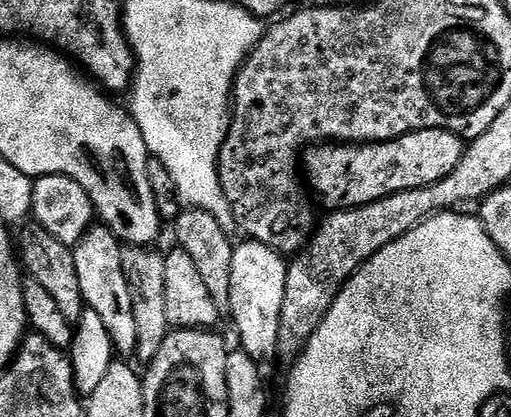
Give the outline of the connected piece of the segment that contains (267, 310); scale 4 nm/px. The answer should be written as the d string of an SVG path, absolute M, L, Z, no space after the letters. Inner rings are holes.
M245 239L234 247L234 262L230 265L230 306L228 312L240 335L239 347L257 362L277 359L278 318L282 318L282 298L286 298L285 257L270 246Z

